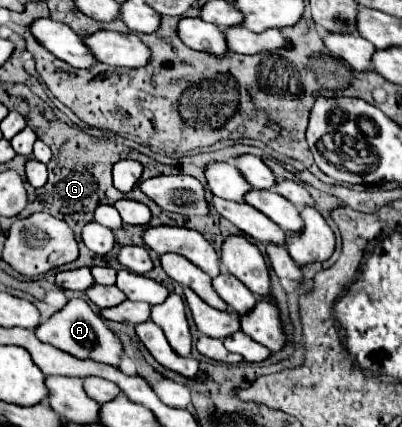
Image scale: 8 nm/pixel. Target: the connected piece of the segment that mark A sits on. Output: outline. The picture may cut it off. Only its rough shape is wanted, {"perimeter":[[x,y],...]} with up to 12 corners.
{"perimeter":[[84,299],[34,333],[78,359],[120,365],[120,337]]}

